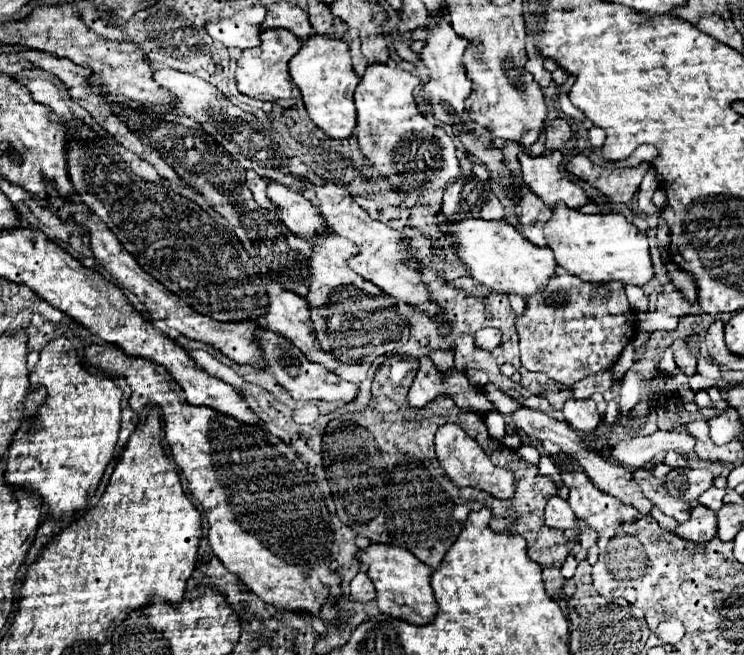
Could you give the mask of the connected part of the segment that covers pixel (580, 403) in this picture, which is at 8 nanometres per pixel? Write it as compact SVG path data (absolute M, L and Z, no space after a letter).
M569 397L563 405L563 417L573 429L583 433L593 433L599 425L599 413L593 399L573 399Z

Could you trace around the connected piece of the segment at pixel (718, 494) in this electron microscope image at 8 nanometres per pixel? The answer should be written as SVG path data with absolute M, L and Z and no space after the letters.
M713 485L713 487L709 487L697 501L717 513L717 511L721 509L721 505L723 505L723 495L725 495L725 491L723 491L723 489L717 489L717 487Z

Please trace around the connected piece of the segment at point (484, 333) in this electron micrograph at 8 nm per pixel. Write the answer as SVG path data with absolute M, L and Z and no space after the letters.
M479 329L475 333L475 345L485 351L493 351L501 343L501 331L499 329Z

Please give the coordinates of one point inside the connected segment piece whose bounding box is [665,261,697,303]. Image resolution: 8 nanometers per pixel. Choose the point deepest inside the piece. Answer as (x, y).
(684, 281)

